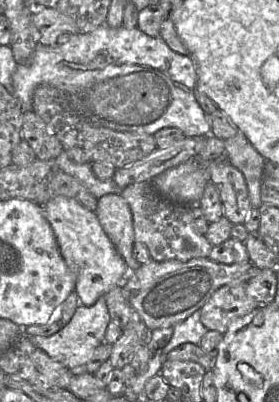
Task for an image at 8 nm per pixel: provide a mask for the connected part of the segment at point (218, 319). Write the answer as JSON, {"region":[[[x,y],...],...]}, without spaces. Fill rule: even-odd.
{"region":[[[226,285],[212,294],[200,309],[201,323],[207,330],[223,335],[234,319],[243,317],[260,306],[247,297],[245,285]]]}

